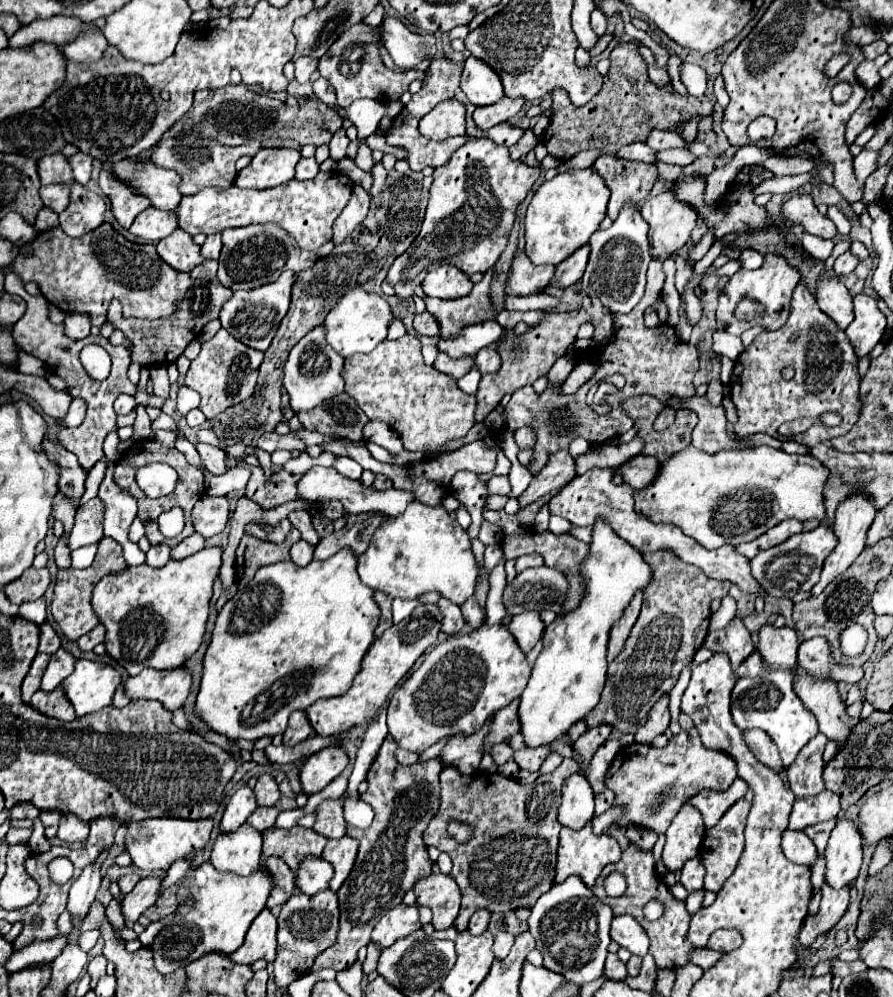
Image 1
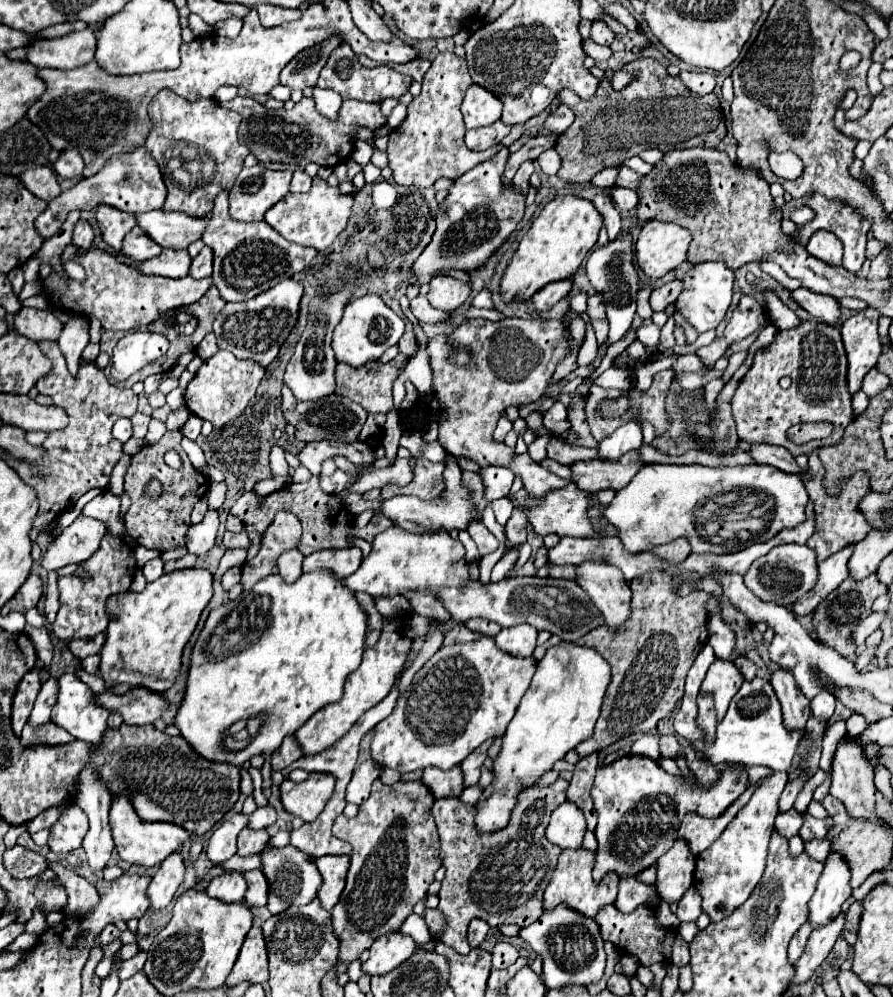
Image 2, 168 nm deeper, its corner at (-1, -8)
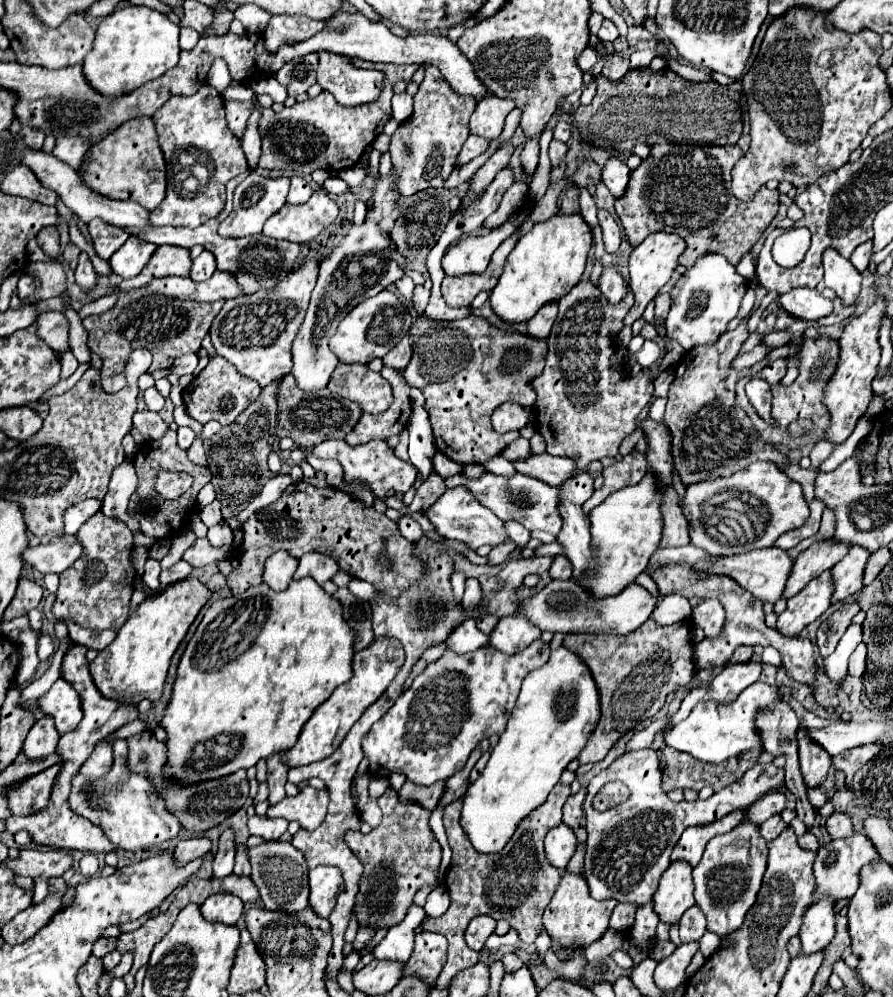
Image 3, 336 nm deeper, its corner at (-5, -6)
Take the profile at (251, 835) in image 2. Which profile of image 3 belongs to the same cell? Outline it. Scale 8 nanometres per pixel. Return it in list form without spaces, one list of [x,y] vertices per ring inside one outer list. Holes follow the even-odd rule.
[[[238,844],[238,848],[236,848],[234,874],[238,874],[238,876],[250,876],[250,858],[248,858],[246,844]]]

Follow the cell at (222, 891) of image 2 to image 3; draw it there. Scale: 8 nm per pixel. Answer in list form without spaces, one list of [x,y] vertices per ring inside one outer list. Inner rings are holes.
[[[218,892],[214,896],[208,896],[202,904],[202,914],[206,920],[218,920],[226,924],[236,924],[236,920],[242,914],[242,900],[230,892]]]

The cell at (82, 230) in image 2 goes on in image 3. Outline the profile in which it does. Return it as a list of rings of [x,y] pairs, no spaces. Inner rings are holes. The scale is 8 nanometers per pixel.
[[[80,252],[80,258],[78,258],[78,266],[74,270],[74,276],[76,276],[78,286],[82,290],[86,290],[86,292],[90,292],[92,286],[96,284],[96,272],[94,272],[92,262],[90,262],[90,258],[88,258],[86,252]]]

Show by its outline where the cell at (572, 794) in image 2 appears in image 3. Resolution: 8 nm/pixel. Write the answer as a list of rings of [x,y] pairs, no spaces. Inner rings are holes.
[[[584,790],[568,796],[568,800],[564,804],[564,818],[562,818],[562,822],[570,824],[570,828],[574,828],[578,842],[586,842],[586,836],[588,836],[588,832],[586,832],[586,814],[582,810],[584,796],[586,796]]]

